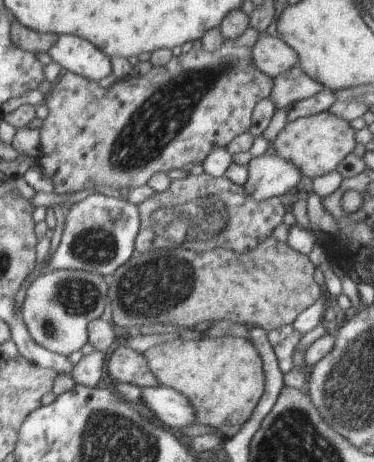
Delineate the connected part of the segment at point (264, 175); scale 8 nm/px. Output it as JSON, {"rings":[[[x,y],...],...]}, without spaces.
{"rings":[[[273,150],[252,158],[247,165],[248,181],[243,187],[254,201],[282,196],[296,187],[303,177],[298,165],[282,159]]]}

